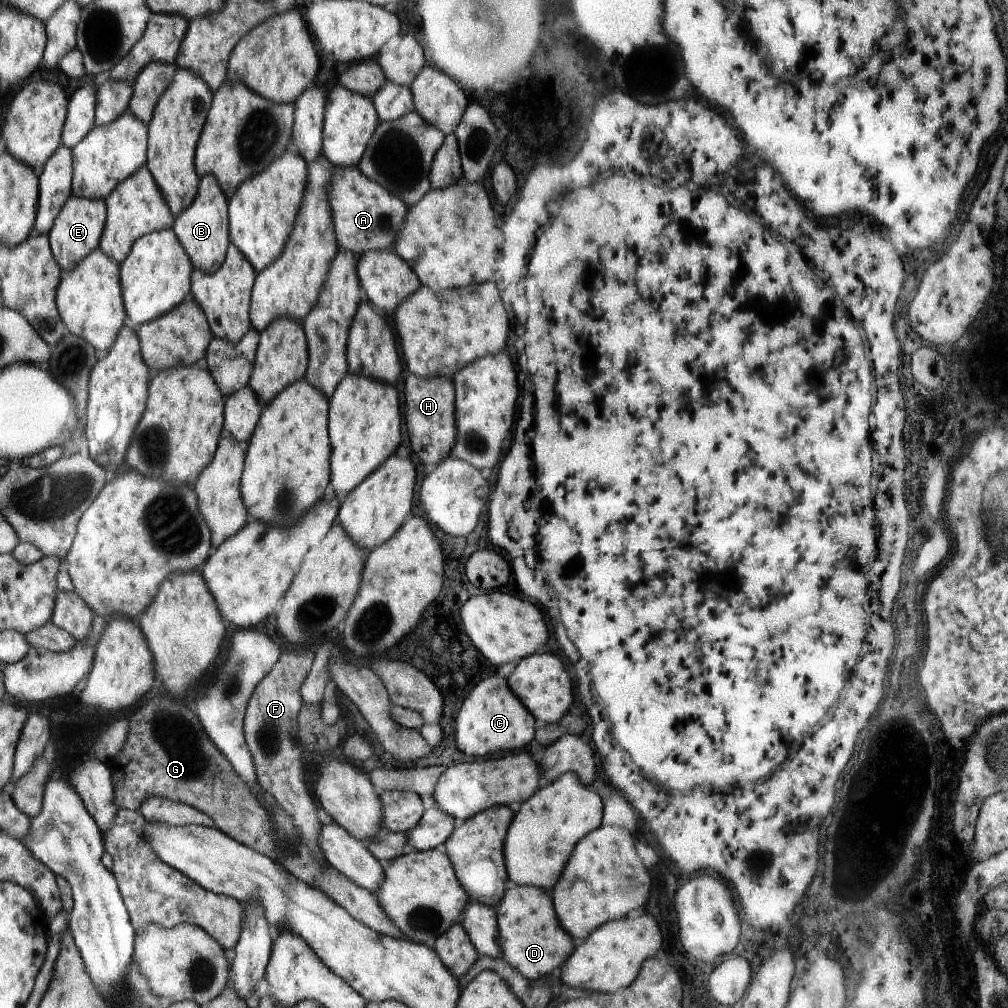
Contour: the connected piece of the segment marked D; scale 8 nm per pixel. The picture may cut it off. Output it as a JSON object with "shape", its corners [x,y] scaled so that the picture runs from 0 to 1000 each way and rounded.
{"shape":[[[505,877],[496,894],[493,904],[494,929],[497,950],[520,970],[533,973],[539,968],[552,966],[552,960],[567,946],[567,931],[558,923],[552,913],[552,905],[546,885],[528,878]]]}

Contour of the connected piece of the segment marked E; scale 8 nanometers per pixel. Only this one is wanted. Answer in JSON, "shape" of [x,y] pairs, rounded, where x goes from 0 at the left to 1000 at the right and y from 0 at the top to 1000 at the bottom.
{"shape":[[[71,193],[71,202],[63,206],[63,214],[56,218],[56,226],[48,230],[50,236],[51,250],[59,262],[63,272],[65,272],[75,265],[75,262],[86,257],[92,249],[98,247],[101,230],[105,228],[106,203],[104,198],[89,198]]]}

